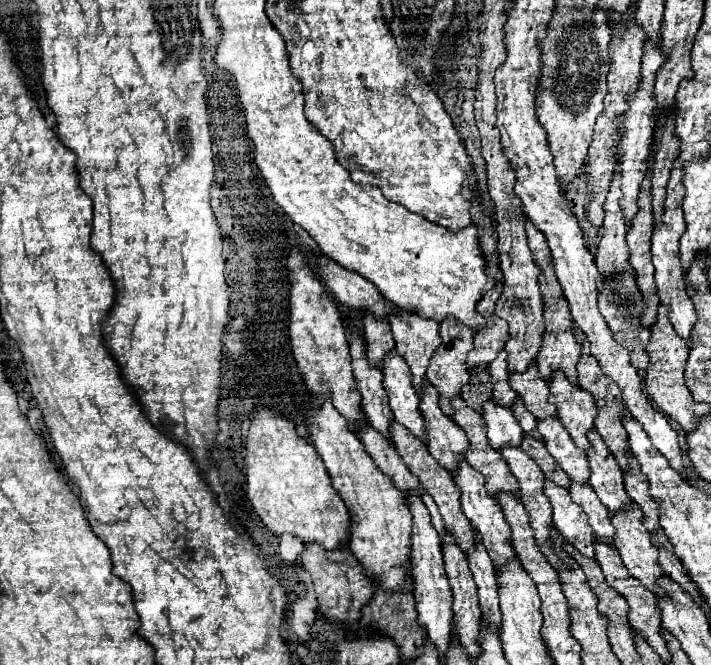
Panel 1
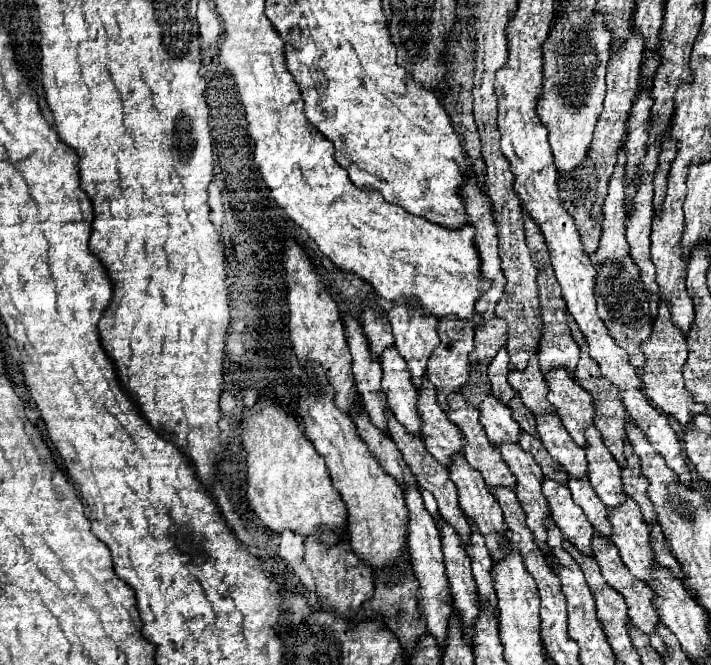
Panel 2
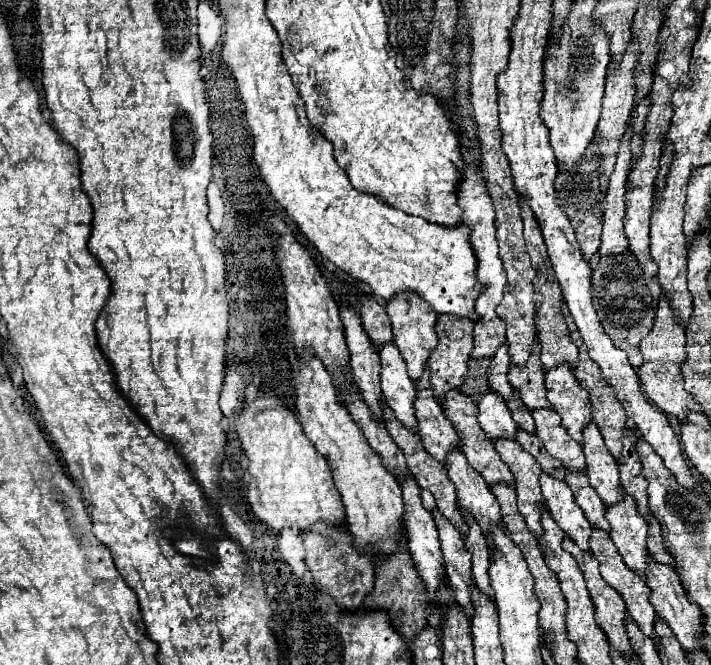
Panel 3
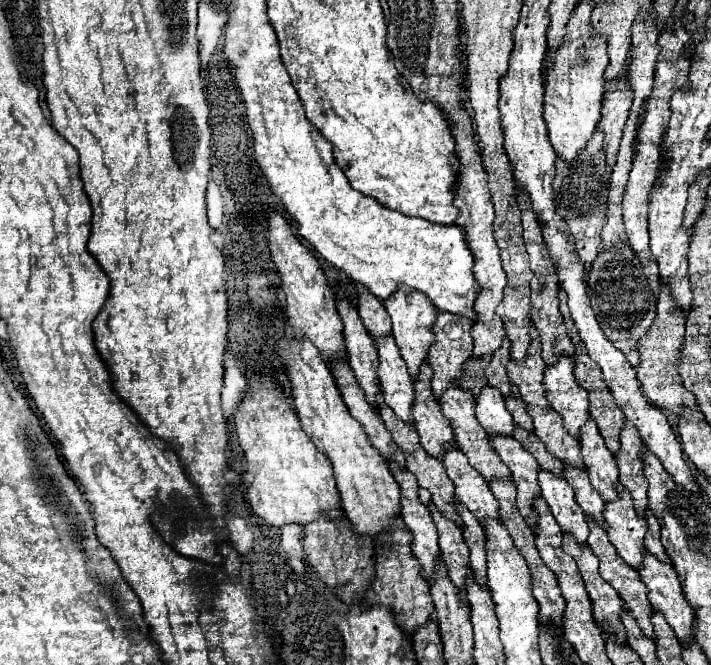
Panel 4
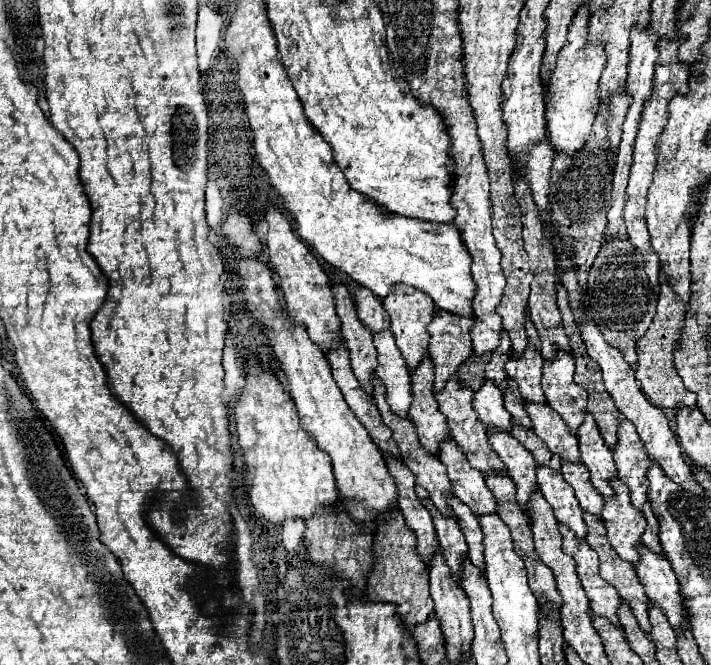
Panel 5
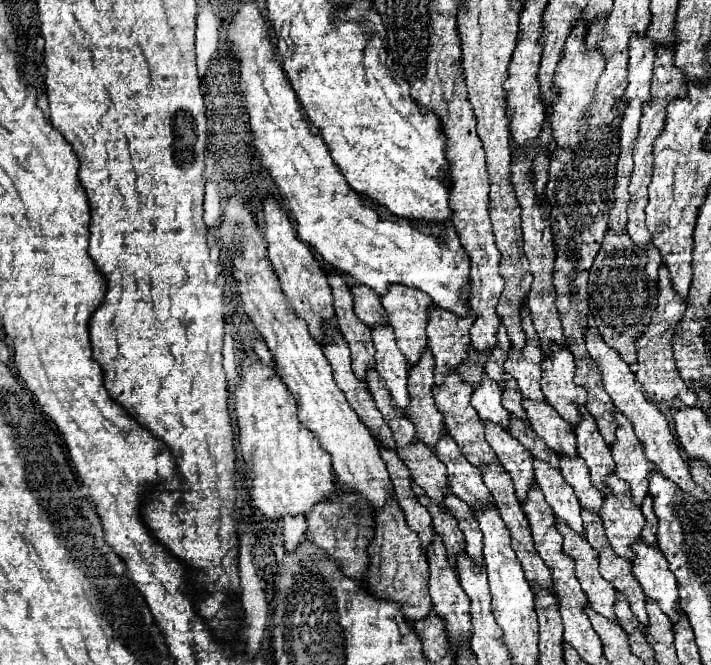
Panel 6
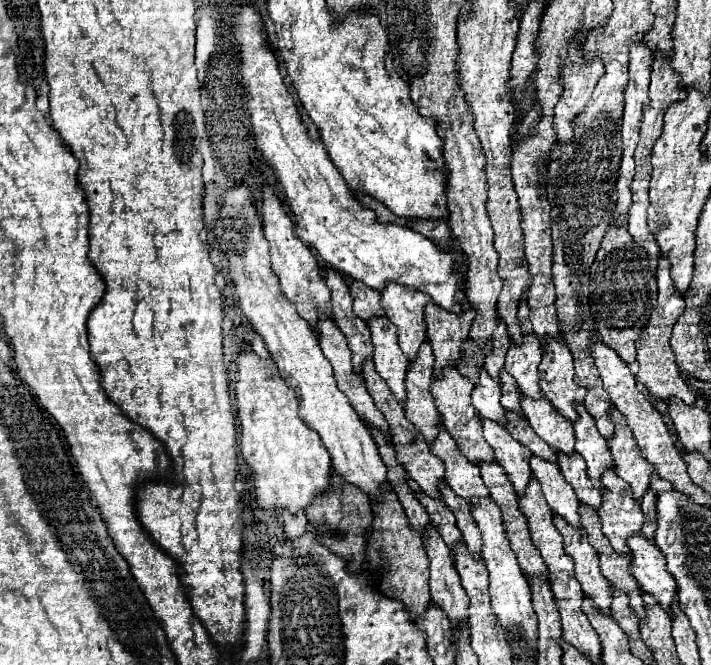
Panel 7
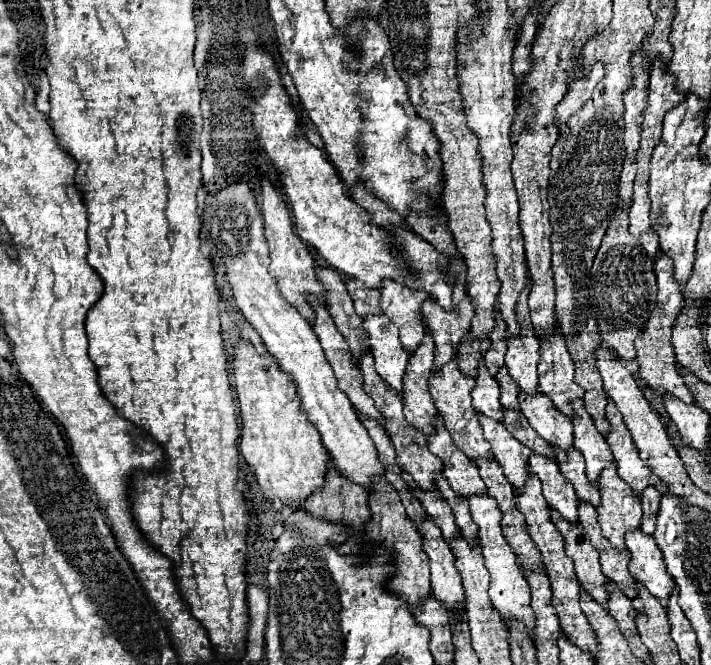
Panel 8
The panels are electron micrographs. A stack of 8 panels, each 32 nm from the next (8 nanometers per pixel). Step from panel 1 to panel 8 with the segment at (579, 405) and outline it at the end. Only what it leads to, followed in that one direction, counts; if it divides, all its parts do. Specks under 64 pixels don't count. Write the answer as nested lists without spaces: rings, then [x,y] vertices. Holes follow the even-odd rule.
[[[560,332],[540,336],[540,390],[568,418],[574,418],[572,400],[584,396],[584,388],[574,382],[574,362]]]

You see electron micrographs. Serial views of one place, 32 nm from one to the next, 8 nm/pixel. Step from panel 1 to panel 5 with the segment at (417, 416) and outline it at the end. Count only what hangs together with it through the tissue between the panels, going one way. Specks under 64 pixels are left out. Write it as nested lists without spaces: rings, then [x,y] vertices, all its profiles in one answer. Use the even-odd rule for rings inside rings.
[[[390,330],[380,332],[380,336],[374,336],[374,346],[378,350],[376,374],[386,386],[386,400],[396,416],[408,420],[408,408],[412,402],[412,384],[406,360],[402,358]]]

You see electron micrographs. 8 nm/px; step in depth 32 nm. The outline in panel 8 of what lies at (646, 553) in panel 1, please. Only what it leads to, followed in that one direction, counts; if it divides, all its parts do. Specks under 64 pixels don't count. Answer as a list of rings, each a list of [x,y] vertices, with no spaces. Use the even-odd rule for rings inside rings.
[[[610,464],[600,474],[600,494],[602,502],[596,508],[602,534],[610,540],[610,544],[622,552],[626,550],[626,534],[634,532],[642,526],[642,506],[634,496],[632,488],[620,476],[616,476],[616,464]]]

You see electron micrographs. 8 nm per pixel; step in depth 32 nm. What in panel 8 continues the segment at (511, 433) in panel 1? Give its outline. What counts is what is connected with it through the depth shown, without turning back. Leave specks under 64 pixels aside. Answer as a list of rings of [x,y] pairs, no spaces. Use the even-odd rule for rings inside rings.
[[[482,360],[478,368],[476,386],[472,388],[472,406],[476,408],[476,412],[484,416],[504,422],[504,410],[498,398],[500,398],[500,386],[492,376],[488,376],[488,370],[484,368],[484,360]]]

